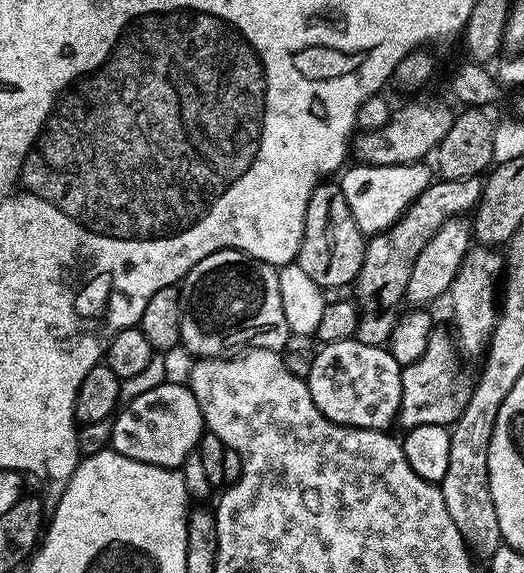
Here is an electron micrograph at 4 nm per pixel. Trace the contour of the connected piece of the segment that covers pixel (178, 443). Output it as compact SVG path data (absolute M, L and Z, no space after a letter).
M164 380L158 382L158 386L135 395L129 403L126 401L116 411L111 422L111 446L123 456L139 460L143 464L180 468L189 455L196 451L202 434L206 433L205 417L199 408L199 400L195 400L188 385Z

